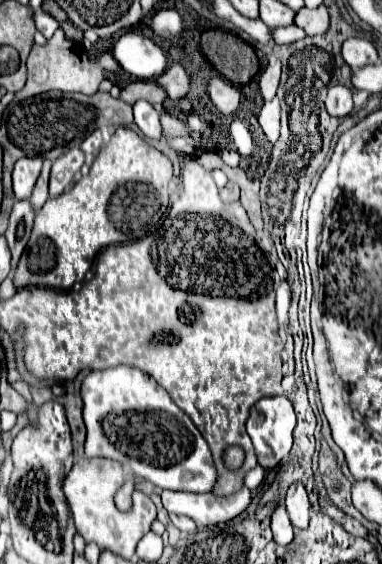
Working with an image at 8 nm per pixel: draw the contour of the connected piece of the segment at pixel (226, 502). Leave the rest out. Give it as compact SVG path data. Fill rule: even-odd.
M241 489L233 495L193 495L183 491L163 491L163 505L169 513L191 517L197 527L217 525L235 519L251 503L251 491Z

